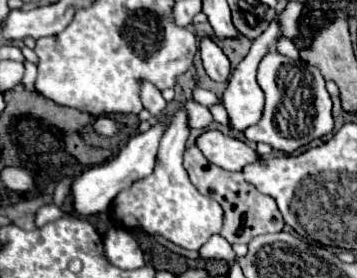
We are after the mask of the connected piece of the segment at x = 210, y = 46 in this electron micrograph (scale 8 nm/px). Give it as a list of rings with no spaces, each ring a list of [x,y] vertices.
[[[203,36],[199,42],[199,52],[209,78],[213,78],[215,82],[225,82],[231,74],[231,66],[221,48],[209,36]]]

